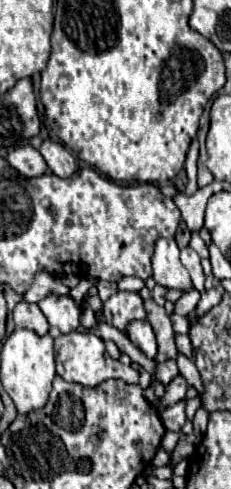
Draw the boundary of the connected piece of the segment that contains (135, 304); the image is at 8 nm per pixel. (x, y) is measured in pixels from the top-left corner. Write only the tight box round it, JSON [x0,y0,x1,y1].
[104,291,146,331]

